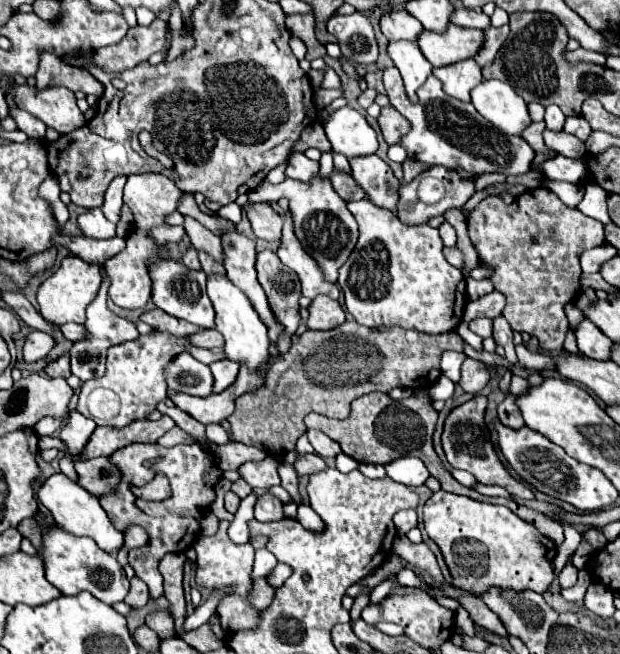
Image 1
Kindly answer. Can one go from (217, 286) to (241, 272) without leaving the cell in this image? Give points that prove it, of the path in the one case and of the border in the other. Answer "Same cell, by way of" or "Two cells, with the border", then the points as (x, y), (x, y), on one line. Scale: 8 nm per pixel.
Two cells, with the border (227, 276), (250, 300), (252, 307), (268, 328), (271, 344)

